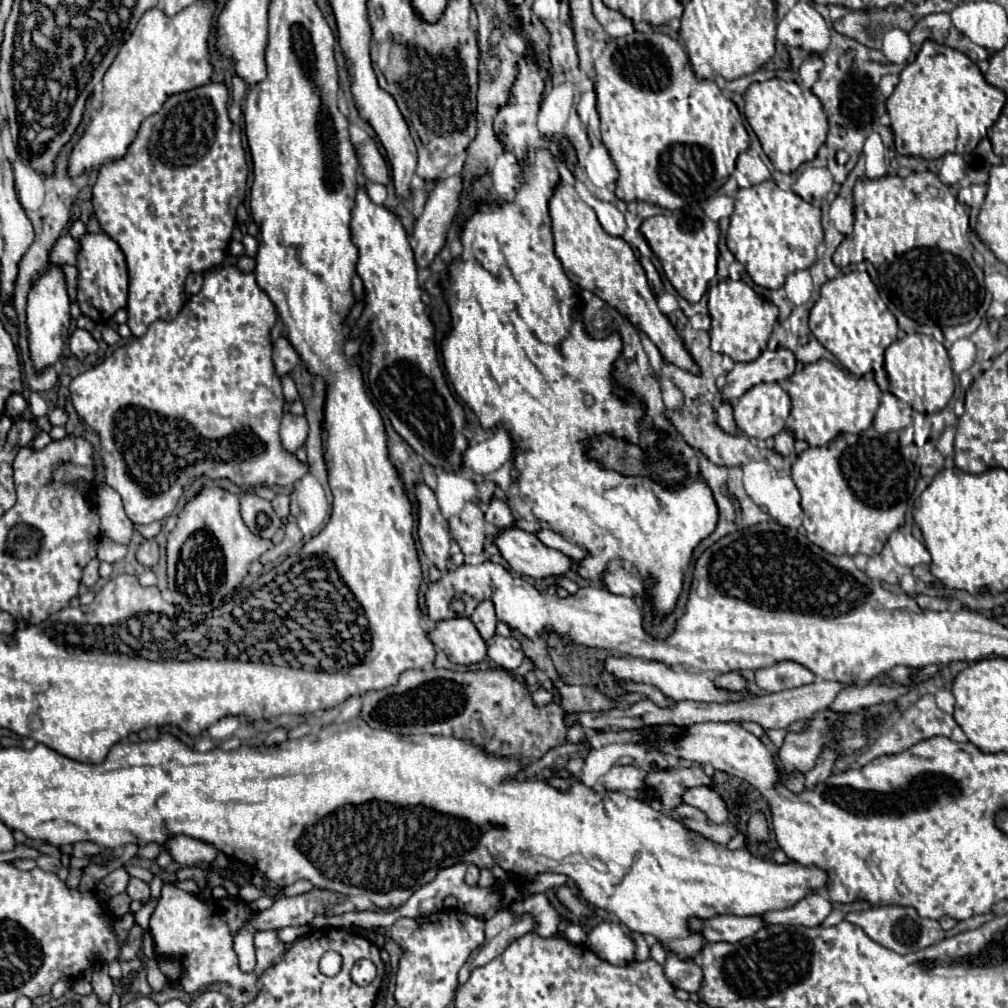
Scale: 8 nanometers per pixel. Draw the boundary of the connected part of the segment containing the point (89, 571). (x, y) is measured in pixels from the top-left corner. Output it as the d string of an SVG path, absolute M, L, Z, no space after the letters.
M93 558L93 560L85 566L83 578L81 578L81 584L83 584L85 588L95 588L95 586L97 586L97 582L99 582L99 572L97 572L97 568L99 568L99 560L97 560L97 558Z

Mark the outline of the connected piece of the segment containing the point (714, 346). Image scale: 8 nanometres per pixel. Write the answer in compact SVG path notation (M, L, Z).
M721 280L709 288L709 314L711 314L711 350L727 354L733 362L751 362L765 348L767 340L777 322L775 304L759 298L759 294L749 288L743 280Z

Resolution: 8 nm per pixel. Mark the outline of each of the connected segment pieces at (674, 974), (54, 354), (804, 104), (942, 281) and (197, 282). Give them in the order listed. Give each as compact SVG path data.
M675 952L667 954L665 976L675 988L681 988L681 990L687 990L687 992L697 992L699 982L703 982L703 974L699 970L699 964L691 958L681 960Z
M51 266L45 274L33 284L27 298L27 340L29 340L29 356L35 372L43 372L51 368L63 356L63 348L69 338L69 296L65 290L65 278L59 266Z
M781 78L753 82L747 88L745 118L775 170L783 174L791 174L801 164L811 162L817 156L817 148L827 138L827 116L819 98L811 90L803 92L795 82L785 82Z
M925 170L925 172L911 172L907 178L899 178L899 176L883 176L883 178L877 178L877 180L857 180L853 188L854 199L854 226L853 232L846 236L844 240L837 248L837 252L833 255L833 262L837 266L847 266L847 264L853 264L853 262L869 261L875 268L877 268L877 274L879 274L879 284L881 284L881 290L889 296L889 300L899 308L903 310L911 320L919 322L919 324L925 324L925 326L939 326L939 328L945 328L945 326L957 326L957 324L963 324L963 322L969 322L975 318L983 298L985 298L985 286L983 286L983 278L981 278L981 270L977 268L973 256L971 256L971 242L968 240L969 232L969 210L966 205L957 202L957 198L951 194L949 186L945 186L937 174Z
M191 272L187 276L187 282L185 282L187 294L197 294L201 290L201 284L203 284L203 274L201 272Z

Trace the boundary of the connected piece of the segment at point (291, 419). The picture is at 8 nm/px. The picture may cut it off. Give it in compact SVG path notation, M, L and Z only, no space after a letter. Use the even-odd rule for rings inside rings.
M285 414L281 420L281 444L287 452L295 454L307 440L307 422L303 416Z

